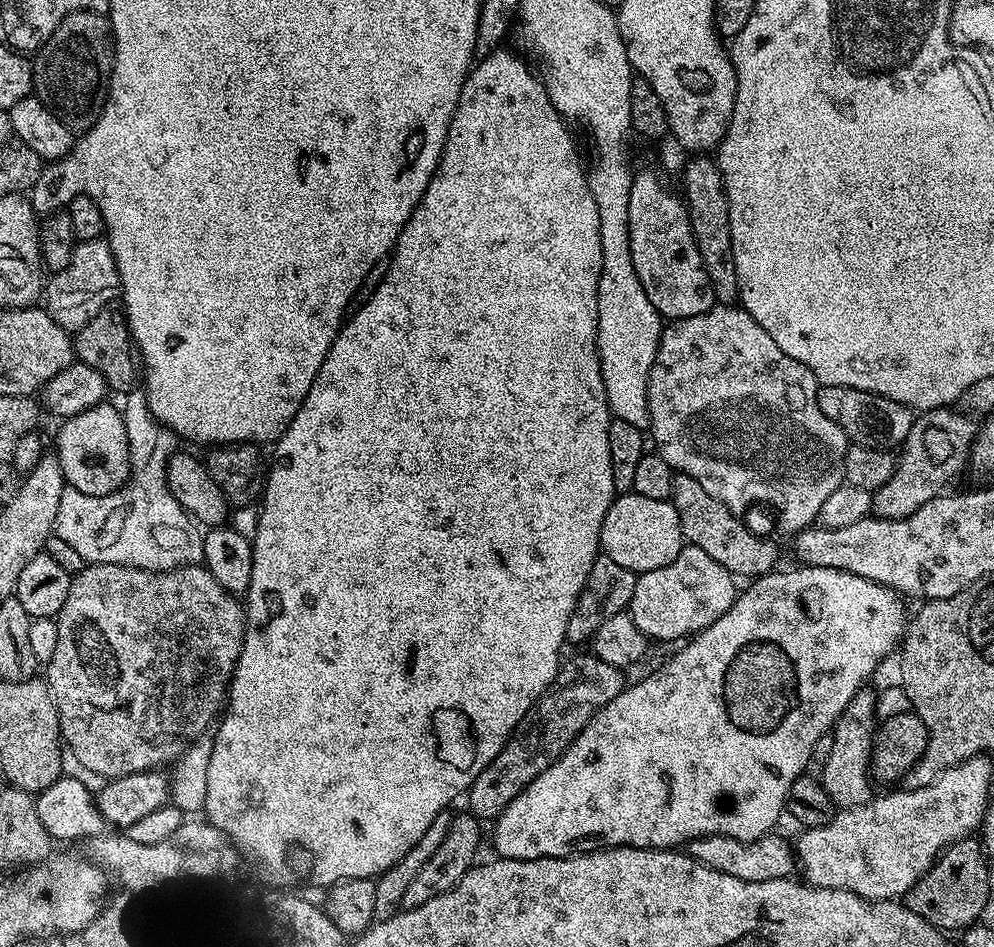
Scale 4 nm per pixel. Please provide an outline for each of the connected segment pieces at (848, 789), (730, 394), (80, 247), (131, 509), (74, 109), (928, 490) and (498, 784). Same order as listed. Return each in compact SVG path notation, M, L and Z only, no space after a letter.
M871 687L859 688L850 698L846 710L836 719L831 734L834 748L827 761L822 764L822 783L826 794L830 794L837 809L857 808L870 799L870 769L872 767L872 746L876 743L878 721L876 719L876 692Z
M713 306L706 314L698 314L694 318L686 318L669 323L661 331L660 345L656 351L656 361L650 370L648 379L648 423L650 425L650 440L656 443L655 451L671 466L673 473L694 478L699 482L702 490L710 494L710 498L721 502L737 514L744 514L751 504L769 504L776 511L776 528L788 538L795 537L796 533L817 523L822 502L834 494L844 479L844 456L848 453L850 441L842 431L818 406L818 381L815 374L802 362L794 362L790 354L782 354L778 342L762 330L758 322L739 306Z
M107 239L99 240L82 240L73 247L70 254L70 262L66 262L66 266L61 272L51 273L50 279L47 281L46 291L43 293L42 300L46 305L46 311L50 314L50 318L54 318L54 322L58 322L58 326L69 330L75 330L86 326L86 322L90 322L90 318L94 318L94 314L105 311L109 307L108 304L112 299L117 299L120 292L120 279L118 278L118 266L114 262L114 254L110 250Z
M133 390L123 397L122 415L126 426L130 475L119 490L105 496L91 496L65 490L58 502L58 514L54 534L62 538L88 564L121 564L127 568L148 568L151 572L163 572L160 567L160 508L172 508L172 495L163 477L166 454L177 451L180 440L171 428L159 424L148 410L148 398L143 391Z
M99 12L70 14L56 27L54 34L50 34L31 61L35 96L66 127L73 130L91 128L104 109L104 101L108 99L113 51L112 26L107 15Z
M955 407L929 408L921 411L913 419L910 434L906 434L904 443L899 449L896 469L890 478L890 482L886 482L877 488L873 495L872 512L881 520L901 520L910 514L914 514L914 510L918 510L918 506L922 506L934 499L935 496L941 495L947 489L944 487L963 470L964 464L966 468L969 463L970 449L976 441L977 431L977 421Z
M595 654L576 656L573 660L565 659L560 665L559 672L556 673L555 680L552 681L552 687L543 692L540 699L533 704L532 709L524 717L524 723L519 724L512 731L511 738L494 758L494 762L490 762L490 766L486 766L486 770L482 770L482 774L478 774L478 778L468 789L466 793L467 811L481 822L495 821L496 817L502 814L502 810L506 810L506 806L510 806L510 802L514 798L518 798L518 794L522 794L522 790L526 790L526 786L530 786L530 782L534 782L534 778L538 778L538 774L542 774L542 770L550 767L571 746L577 734L592 721L597 712L605 704L618 698L618 694L623 692L626 687L624 674L621 669L610 666L610 662L599 660Z

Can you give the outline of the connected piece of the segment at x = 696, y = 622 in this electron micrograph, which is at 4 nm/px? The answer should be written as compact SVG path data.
M684 546L669 565L659 566L657 569L637 575L630 605L632 621L642 630L644 636L653 641L680 639L683 641L685 638L695 636L703 628L709 628L714 622L718 622L718 618L722 618L722 614L726 614L726 610L730 610L738 595L735 583L737 584L737 581L732 573L726 570L726 566L718 566L718 562L714 562L714 558L706 554L706 550Z

